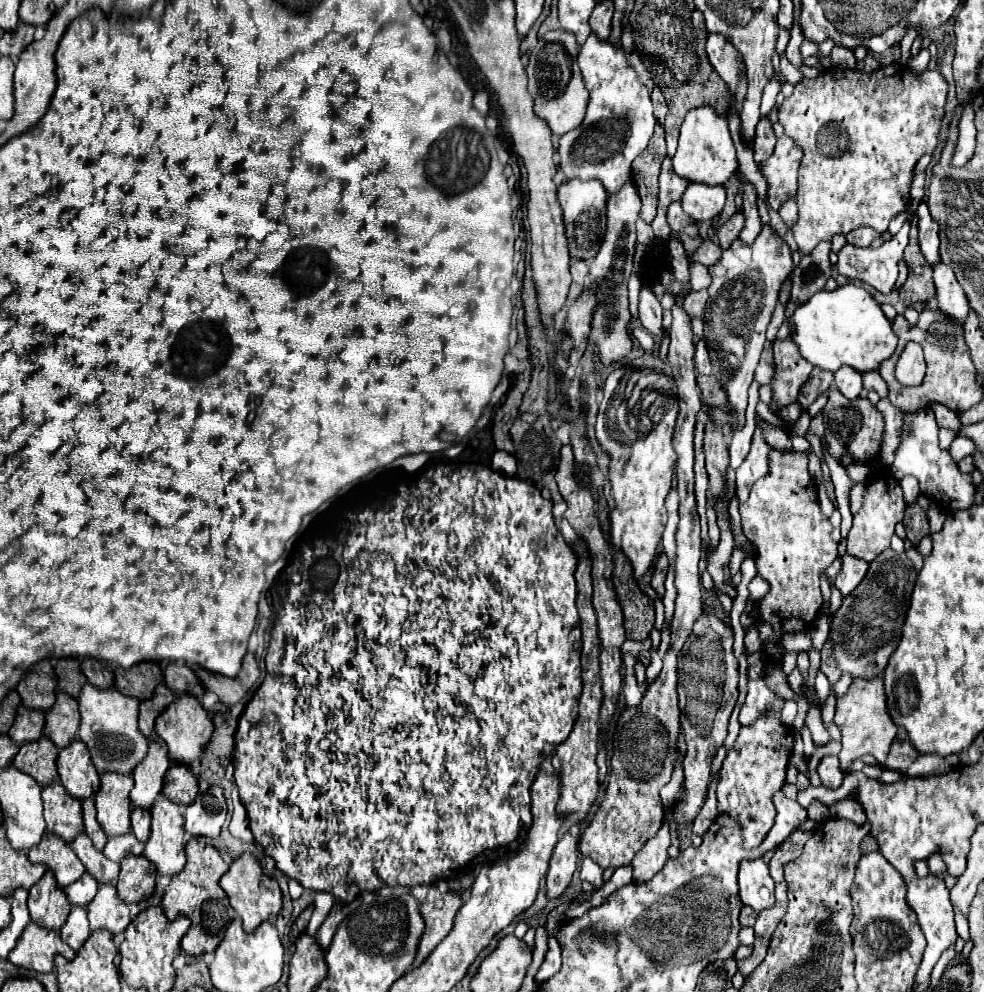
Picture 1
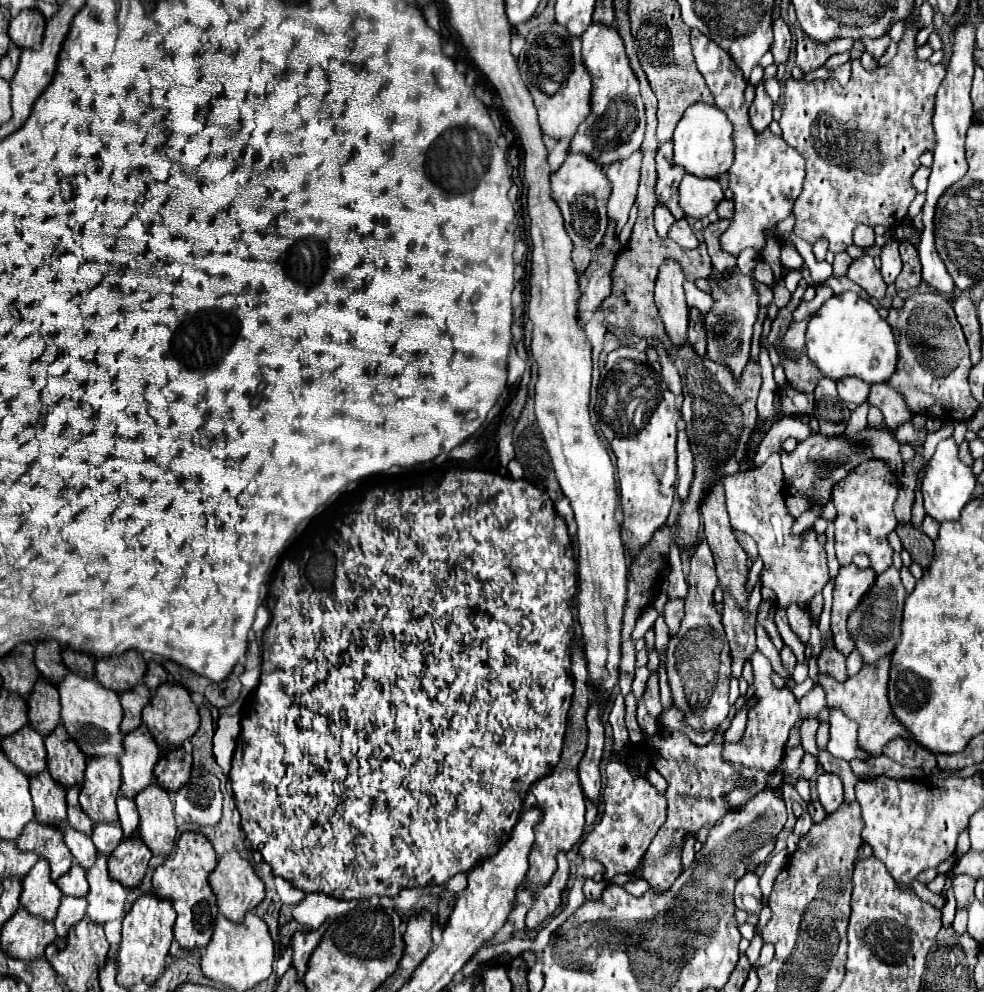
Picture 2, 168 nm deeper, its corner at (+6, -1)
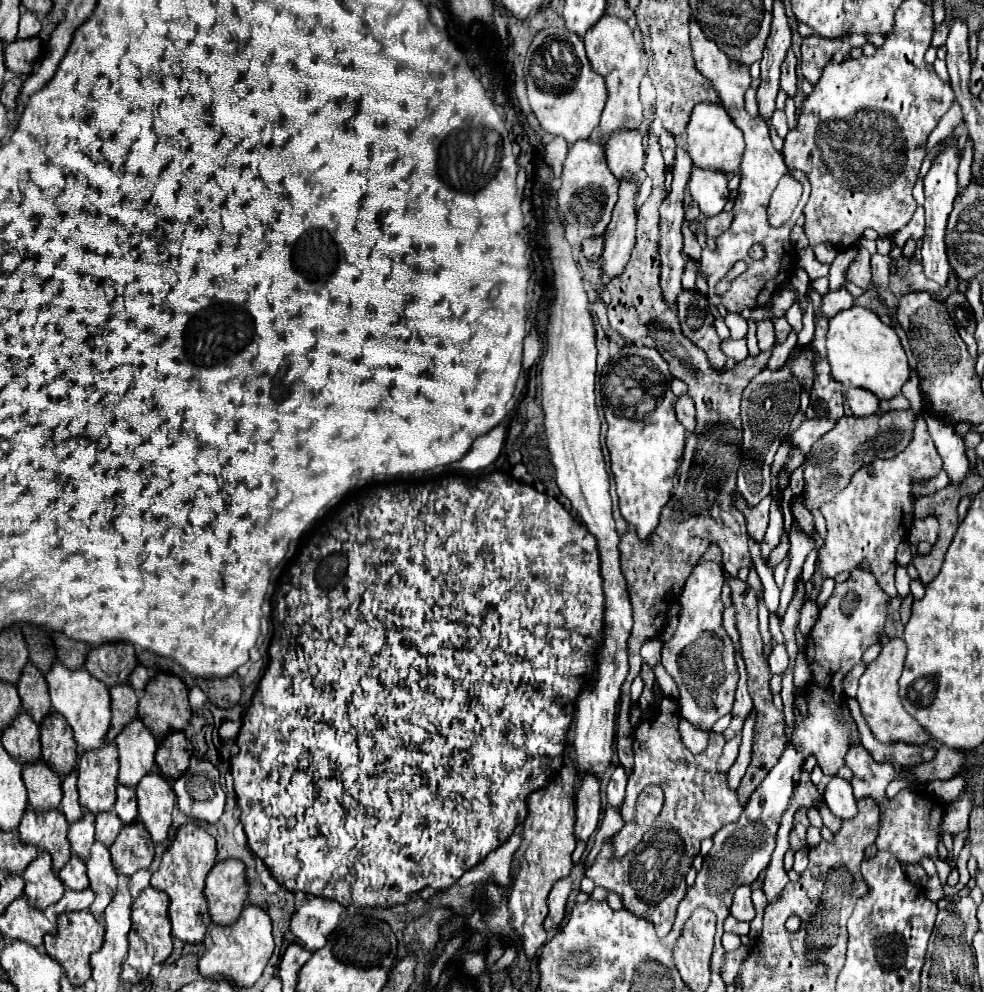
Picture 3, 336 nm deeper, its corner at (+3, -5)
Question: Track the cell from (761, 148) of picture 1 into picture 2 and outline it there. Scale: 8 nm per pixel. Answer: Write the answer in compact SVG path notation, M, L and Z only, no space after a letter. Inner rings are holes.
M763 82L757 84L757 96L749 108L751 114L751 126L757 134L761 134L763 130L767 130L767 126L771 124L771 110L773 110L773 102L765 92Z

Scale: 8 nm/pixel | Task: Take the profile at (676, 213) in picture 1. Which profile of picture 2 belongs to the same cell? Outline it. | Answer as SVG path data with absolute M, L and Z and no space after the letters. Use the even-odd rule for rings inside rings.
M681 218L681 220L675 220L669 228L669 238L675 240L681 248L697 248L697 238L693 234L693 228L689 226L687 218Z

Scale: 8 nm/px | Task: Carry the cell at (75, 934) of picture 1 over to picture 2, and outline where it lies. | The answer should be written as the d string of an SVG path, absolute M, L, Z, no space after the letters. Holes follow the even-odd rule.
M63 896L61 898L61 906L57 910L57 918L53 920L55 932L59 938L65 938L65 934L85 918L85 910L87 910L87 902L85 898L69 898Z

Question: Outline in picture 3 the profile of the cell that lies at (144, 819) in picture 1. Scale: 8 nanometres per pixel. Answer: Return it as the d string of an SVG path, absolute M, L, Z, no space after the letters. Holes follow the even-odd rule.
M120 786L116 788L118 792L118 798L116 798L116 804L114 804L114 810L116 814L120 816L120 820L124 824L128 822L134 822L138 812L136 812L136 792L134 790L128 790L128 786Z

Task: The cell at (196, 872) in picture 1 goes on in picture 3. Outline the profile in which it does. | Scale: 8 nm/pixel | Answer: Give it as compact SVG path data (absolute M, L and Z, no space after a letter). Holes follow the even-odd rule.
M194 822L182 824L176 830L174 840L166 848L158 870L150 878L150 884L156 890L166 892L170 898L168 916L170 916L174 938L190 944L200 944L204 940L204 932L212 922L210 922L208 904L202 890L204 890L204 880L214 864L216 864L216 840L202 826Z

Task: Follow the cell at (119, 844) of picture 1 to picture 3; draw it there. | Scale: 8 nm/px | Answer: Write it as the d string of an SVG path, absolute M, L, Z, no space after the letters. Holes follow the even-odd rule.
M108 810L108 814L96 816L96 840L100 840L106 848L112 846L116 840L116 834L122 830L122 822L114 810Z

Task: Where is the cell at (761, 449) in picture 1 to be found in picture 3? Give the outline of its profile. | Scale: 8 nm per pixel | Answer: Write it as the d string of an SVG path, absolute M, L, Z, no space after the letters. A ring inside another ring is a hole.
M830 418L804 420L800 424L800 428L792 434L792 446L800 446L802 452L808 454L810 448L812 448L812 444L818 442L832 428L834 428L834 420L830 420Z

